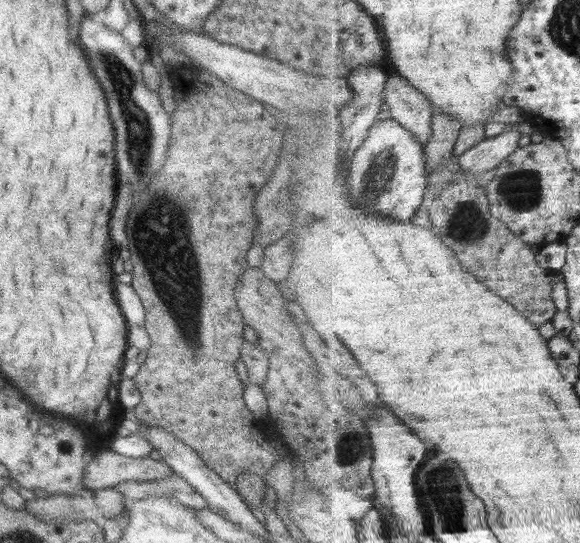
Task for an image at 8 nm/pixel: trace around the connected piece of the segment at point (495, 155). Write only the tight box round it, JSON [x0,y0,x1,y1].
[459,130,521,175]

